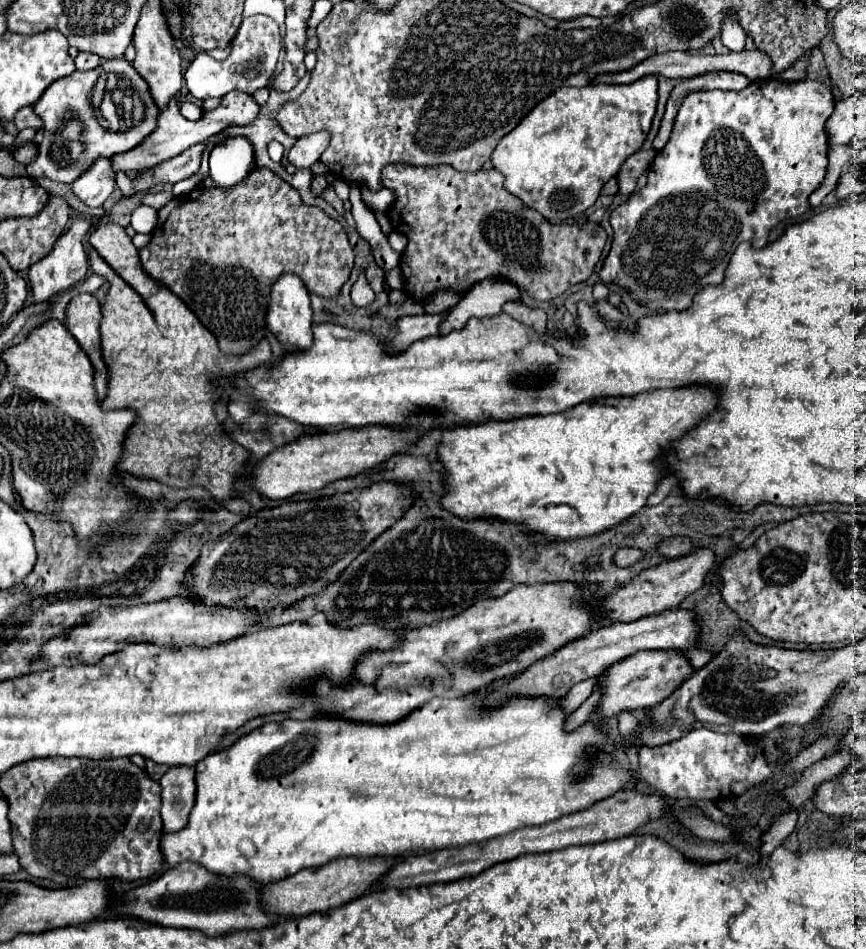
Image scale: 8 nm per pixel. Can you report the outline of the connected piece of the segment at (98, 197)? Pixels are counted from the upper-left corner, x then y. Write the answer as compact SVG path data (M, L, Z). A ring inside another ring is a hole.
M97 158L89 170L85 170L75 182L69 184L73 194L87 206L101 206L115 188L115 172L109 158Z

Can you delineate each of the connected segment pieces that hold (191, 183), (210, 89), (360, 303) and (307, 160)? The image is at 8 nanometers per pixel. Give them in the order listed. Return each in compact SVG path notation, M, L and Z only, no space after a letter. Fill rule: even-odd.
M195 174L195 176L191 176L191 178L187 178L187 180L181 180L177 182L173 186L172 193L174 196L181 196L181 194L187 194L187 192L191 192L193 188L195 188L195 184L197 182L201 182L205 176L199 176L199 174Z
M251 16L245 18L235 40L231 46L231 54L227 60L217 62L213 60L209 54L201 52L187 68L185 72L185 86L189 90L189 94L193 98L205 100L209 96L225 96L231 90L241 90L247 94L253 94L259 88L269 86L273 72L275 72L275 64L281 52L281 34L279 34L279 26L267 18L267 16Z
M363 272L351 289L351 300L357 307L367 307L375 299L375 294L365 278Z
M319 132L319 134L311 134L311 136L303 136L295 142L295 146L291 148L287 160L295 166L295 168L311 168L313 164L319 162L319 156L325 152L327 148L327 134Z

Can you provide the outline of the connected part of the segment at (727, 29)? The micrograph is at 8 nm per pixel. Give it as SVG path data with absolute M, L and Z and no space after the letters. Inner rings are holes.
M727 18L727 20L723 22L721 40L723 40L723 44L725 44L727 48L731 48L733 52L741 52L741 50L745 48L745 32L743 32L743 28L741 28L735 20L731 20L731 18Z

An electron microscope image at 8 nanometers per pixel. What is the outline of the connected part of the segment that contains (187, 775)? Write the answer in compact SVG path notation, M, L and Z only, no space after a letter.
M173 766L161 780L161 818L163 830L175 832L181 830L187 822L187 814L195 804L195 768L191 766Z

